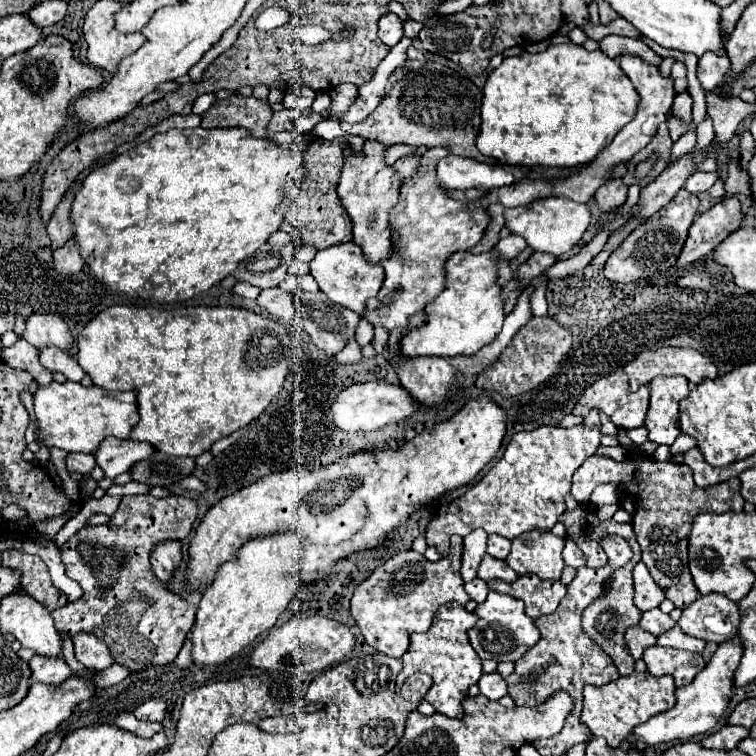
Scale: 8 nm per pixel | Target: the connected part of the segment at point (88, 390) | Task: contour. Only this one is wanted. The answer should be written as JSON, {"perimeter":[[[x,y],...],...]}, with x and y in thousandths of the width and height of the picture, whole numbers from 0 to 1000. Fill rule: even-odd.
{"perimeter":[[[103,505],[50,511],[45,519],[45,548],[48,548],[48,579],[63,593],[79,593],[85,598],[127,598],[130,587],[140,577],[167,579],[180,563],[183,537],[180,519],[146,519],[130,516],[130,511],[108,511]]]}

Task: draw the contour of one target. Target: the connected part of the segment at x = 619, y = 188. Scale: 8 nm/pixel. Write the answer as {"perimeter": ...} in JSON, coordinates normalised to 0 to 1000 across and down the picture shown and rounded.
{"perimeter":[[[810,238],[794,246],[786,257],[786,265],[796,280],[804,280],[810,275],[820,275],[828,267],[831,246],[823,238]]]}

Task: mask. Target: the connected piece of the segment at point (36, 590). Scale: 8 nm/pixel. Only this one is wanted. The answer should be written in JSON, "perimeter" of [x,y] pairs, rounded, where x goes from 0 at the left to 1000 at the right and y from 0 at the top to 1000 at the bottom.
{"perimeter":[[[5,730],[3,749],[24,754],[26,757],[26,775],[40,788],[45,788],[45,794],[58,799],[66,810],[90,796],[87,787],[71,772],[66,772],[63,749],[53,738],[34,735],[32,730]]]}

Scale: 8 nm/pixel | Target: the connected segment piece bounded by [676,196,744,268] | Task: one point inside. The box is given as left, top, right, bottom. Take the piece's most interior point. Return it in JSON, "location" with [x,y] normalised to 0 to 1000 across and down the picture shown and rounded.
{"location":[938,303]}

